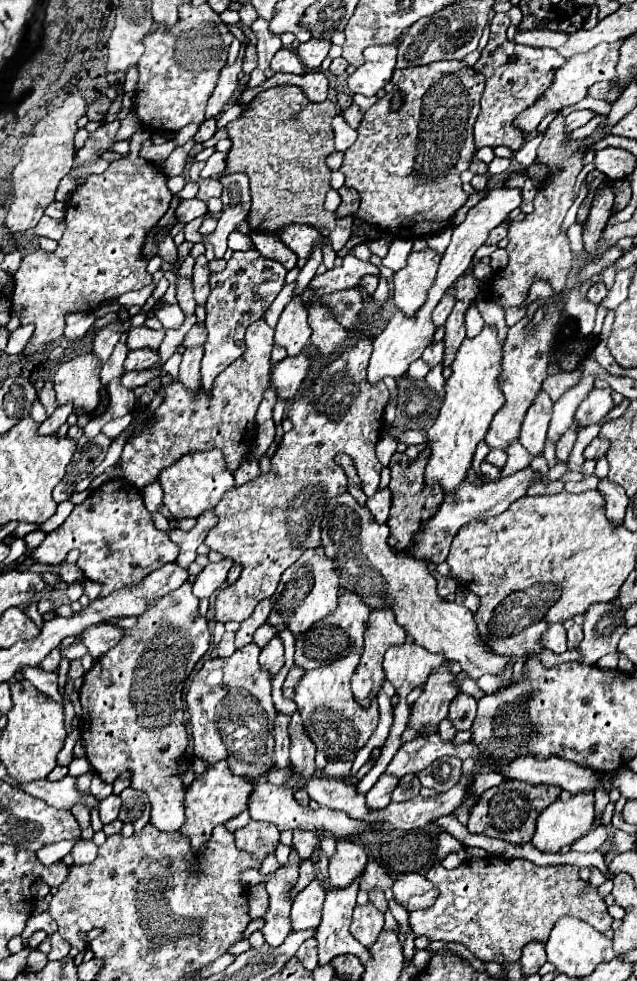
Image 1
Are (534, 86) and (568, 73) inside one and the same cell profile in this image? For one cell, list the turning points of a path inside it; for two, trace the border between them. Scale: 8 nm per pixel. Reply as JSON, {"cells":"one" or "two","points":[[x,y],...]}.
{"cells":"two","points":[[522,111],[525,111],[534,103],[537,103],[538,99],[542,98],[542,95],[554,82],[556,71],[567,60]]}

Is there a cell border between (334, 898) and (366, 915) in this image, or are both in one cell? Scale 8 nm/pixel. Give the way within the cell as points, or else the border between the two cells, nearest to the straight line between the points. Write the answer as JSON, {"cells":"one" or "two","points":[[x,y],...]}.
{"cells":"two","points":[[357,904],[352,915],[352,924],[350,925],[350,931],[352,932],[352,935],[364,947],[369,948]]}

